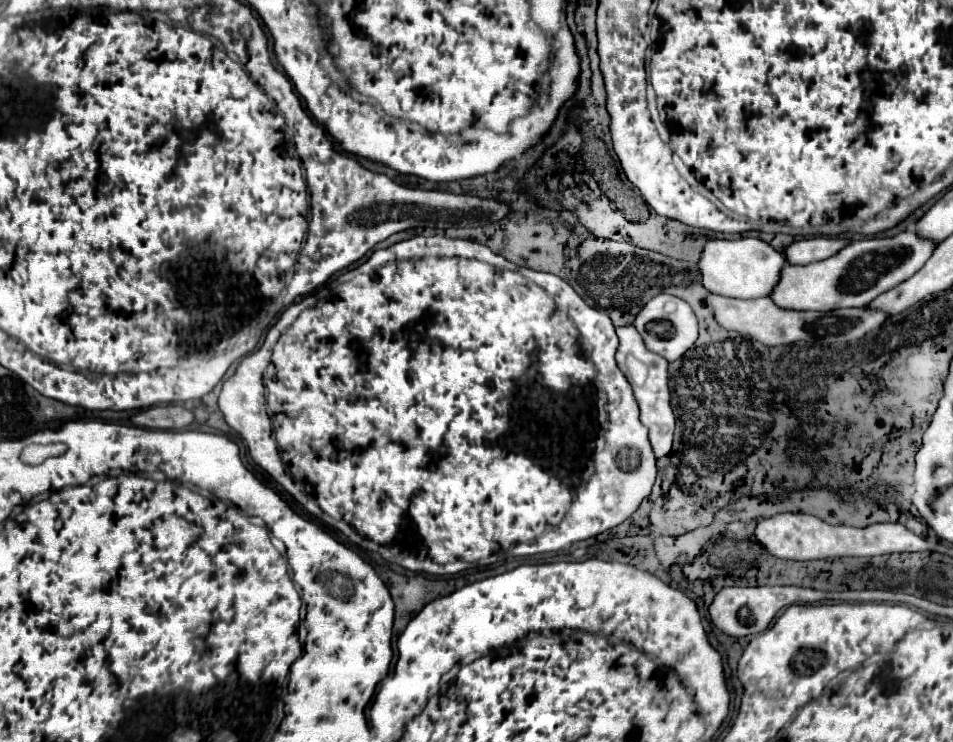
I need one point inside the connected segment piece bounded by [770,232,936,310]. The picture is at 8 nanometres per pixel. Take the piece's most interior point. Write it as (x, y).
(862, 270)

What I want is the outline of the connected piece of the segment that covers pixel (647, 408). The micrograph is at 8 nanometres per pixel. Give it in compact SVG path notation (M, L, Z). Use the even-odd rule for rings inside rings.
M624 326L624 328L616 328L618 332L618 338L620 338L620 346L618 346L618 352L616 352L616 362L618 362L618 368L624 372L626 380L630 382L632 390L634 390L634 396L638 400L638 406L640 406L640 420L642 424L648 428L648 436L650 436L650 444L652 444L652 450L654 450L654 456L656 458L662 458L670 452L672 448L672 436L674 436L674 412L672 412L672 406L670 406L670 388L668 388L668 362L650 352L638 330L634 326Z

